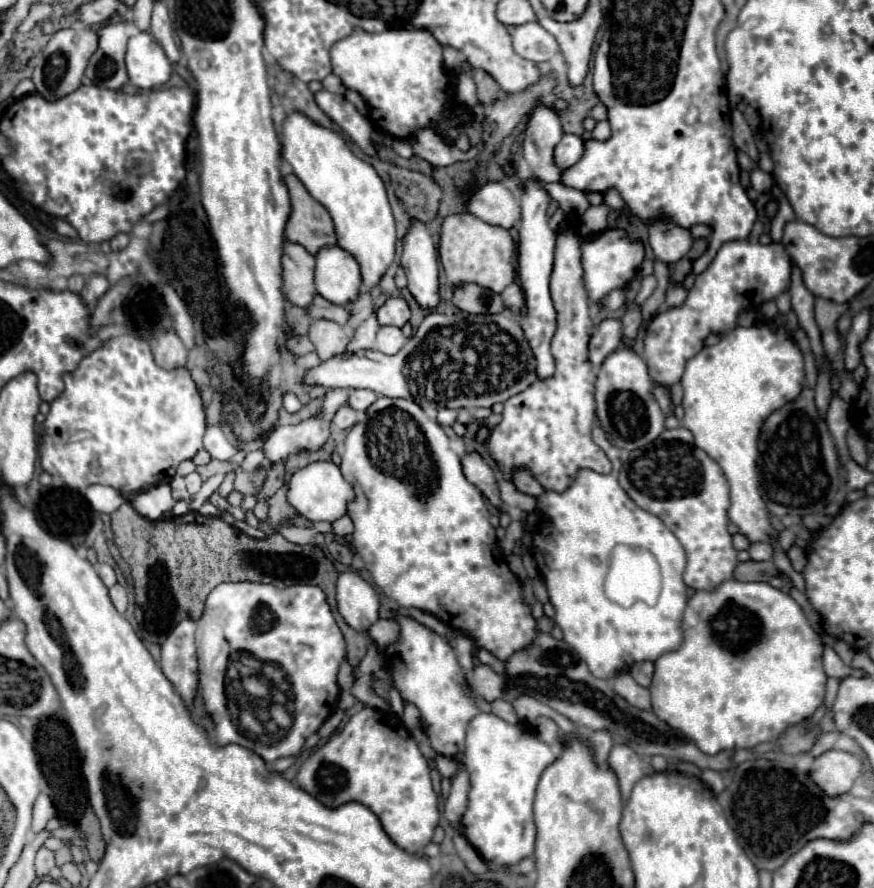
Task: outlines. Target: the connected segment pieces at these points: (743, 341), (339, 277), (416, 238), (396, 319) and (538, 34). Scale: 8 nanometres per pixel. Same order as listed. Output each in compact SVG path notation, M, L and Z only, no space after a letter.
M737 326L733 334L723 336L715 346L703 348L697 356L693 356L685 364L685 374L681 378L681 386L685 390L683 426L691 430L691 434L695 436L695 444L721 466L731 486L729 520L737 524L739 532L745 534L751 542L769 542L777 538L777 532L769 522L769 510L759 496L759 482L757 482L755 460L757 460L757 436L761 430L761 422L773 410L777 410L777 406L783 406L785 402L789 402L789 398L795 398L799 394L799 388L803 386L803 380L805 370L801 350L791 340L787 330L779 330L775 334L769 330L769 326L751 326L751 328Z
M339 246L319 250L315 260L317 294L337 306L347 306L355 302L363 284L357 260Z
M413 222L411 230L403 238L401 266L409 280L409 292L417 304L425 310L433 310L439 304L439 258L437 248L427 232L427 226Z
M389 298L379 310L377 310L377 320L381 326L397 326L401 328L409 320L411 312L405 304L403 298Z
M527 22L527 24L515 26L511 36L513 36L515 52L537 64L553 58L559 52L557 40L545 28L541 28L537 22Z

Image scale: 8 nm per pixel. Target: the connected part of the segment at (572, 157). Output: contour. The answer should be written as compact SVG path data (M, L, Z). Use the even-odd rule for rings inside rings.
M563 134L561 142L555 148L555 162L557 166L561 166L563 170L567 170L569 166L573 166L575 162L581 160L585 152L585 144L581 140L581 136L575 134Z

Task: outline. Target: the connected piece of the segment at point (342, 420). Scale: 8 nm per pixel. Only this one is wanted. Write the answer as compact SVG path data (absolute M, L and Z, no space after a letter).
M343 406L343 408L337 410L337 414L333 418L333 428L335 430L347 430L355 422L357 422L357 412L353 408L349 408L349 406Z

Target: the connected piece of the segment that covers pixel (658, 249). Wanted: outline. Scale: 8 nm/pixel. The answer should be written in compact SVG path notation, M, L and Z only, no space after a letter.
M663 220L649 226L649 244L653 248L655 260L663 264L675 264L687 256L693 240L689 236L689 230Z

